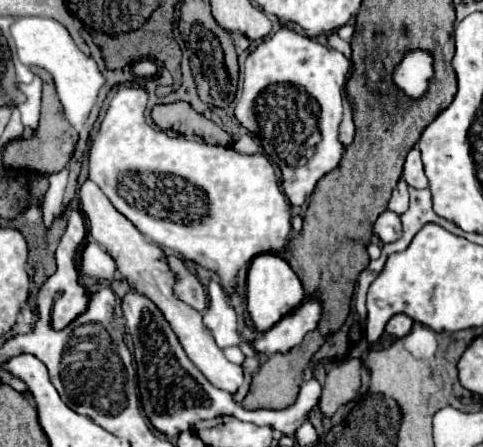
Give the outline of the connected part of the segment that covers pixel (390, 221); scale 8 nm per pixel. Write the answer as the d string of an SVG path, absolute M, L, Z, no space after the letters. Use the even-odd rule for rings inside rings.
M383 211L375 223L375 233L383 243L393 243L401 237L401 219L397 213Z

